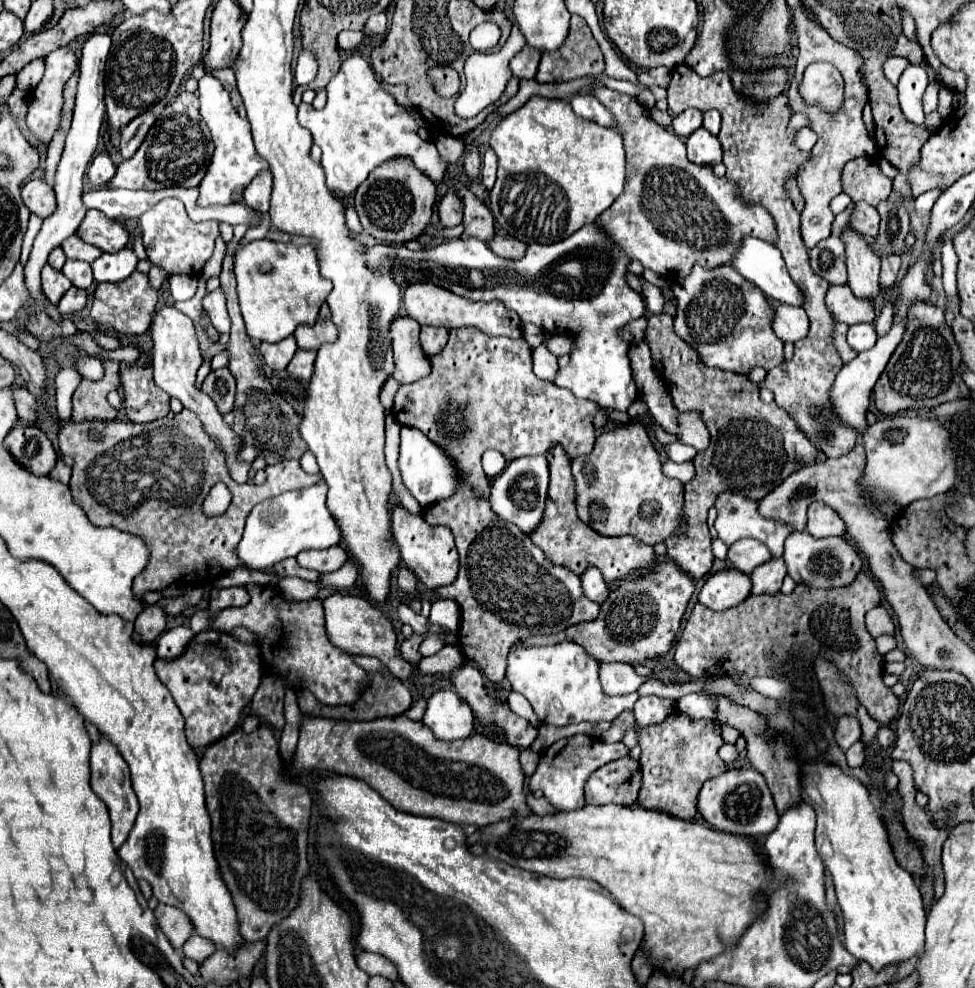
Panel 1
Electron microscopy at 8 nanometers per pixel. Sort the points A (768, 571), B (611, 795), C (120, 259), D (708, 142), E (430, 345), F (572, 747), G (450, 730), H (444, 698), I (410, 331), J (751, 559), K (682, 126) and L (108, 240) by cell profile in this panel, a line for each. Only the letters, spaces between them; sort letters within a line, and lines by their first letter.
A
B
C
D
E
F
G H
I
J
K
L

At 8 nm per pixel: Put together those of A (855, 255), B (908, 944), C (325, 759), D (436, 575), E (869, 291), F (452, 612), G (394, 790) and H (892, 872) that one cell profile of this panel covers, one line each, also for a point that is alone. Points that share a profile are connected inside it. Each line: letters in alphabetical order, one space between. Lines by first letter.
A E
B H
C G
D
F

